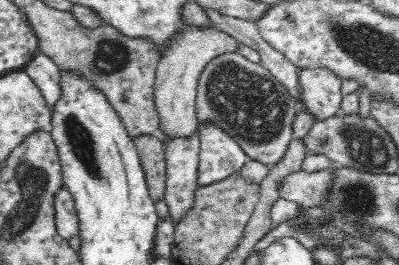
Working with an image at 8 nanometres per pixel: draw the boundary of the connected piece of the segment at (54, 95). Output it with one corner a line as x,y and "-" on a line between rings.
38,52
23,70
39,87
41,94
47,101
47,107
53,114
54,106
62,97
62,70
47,55

